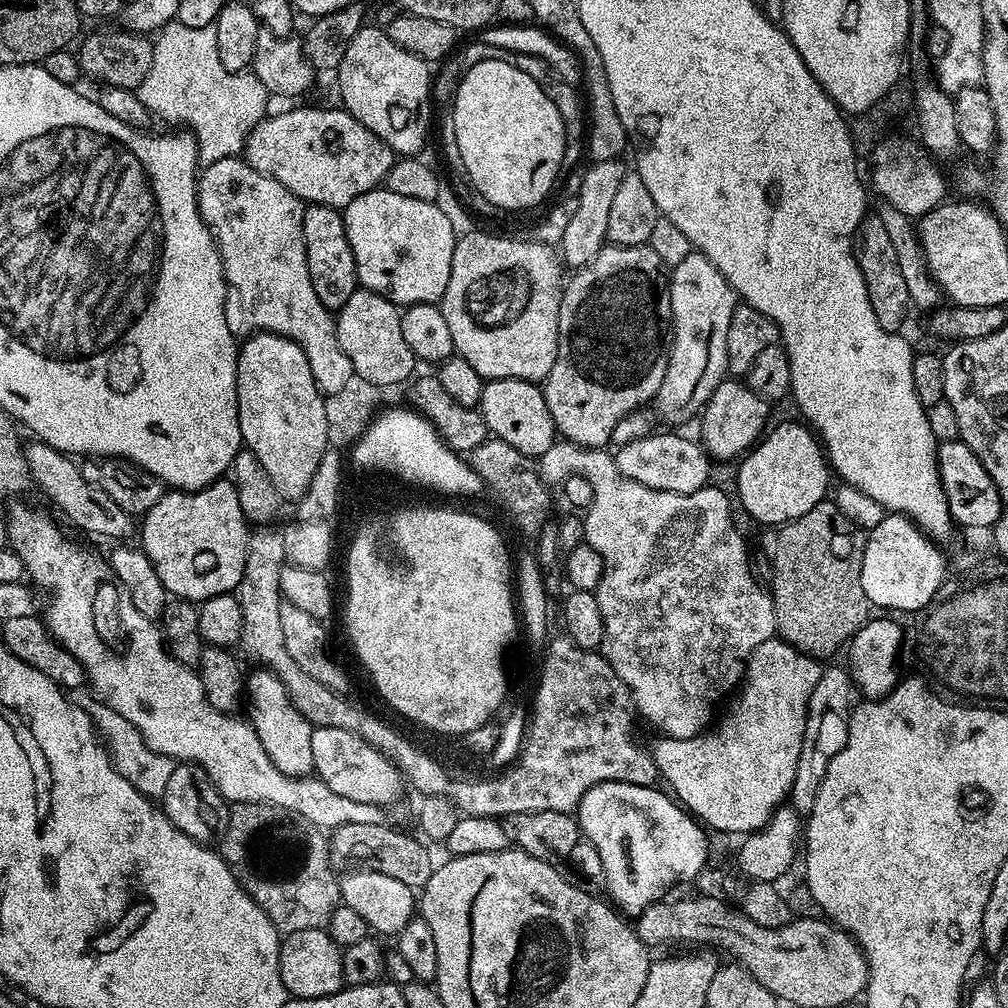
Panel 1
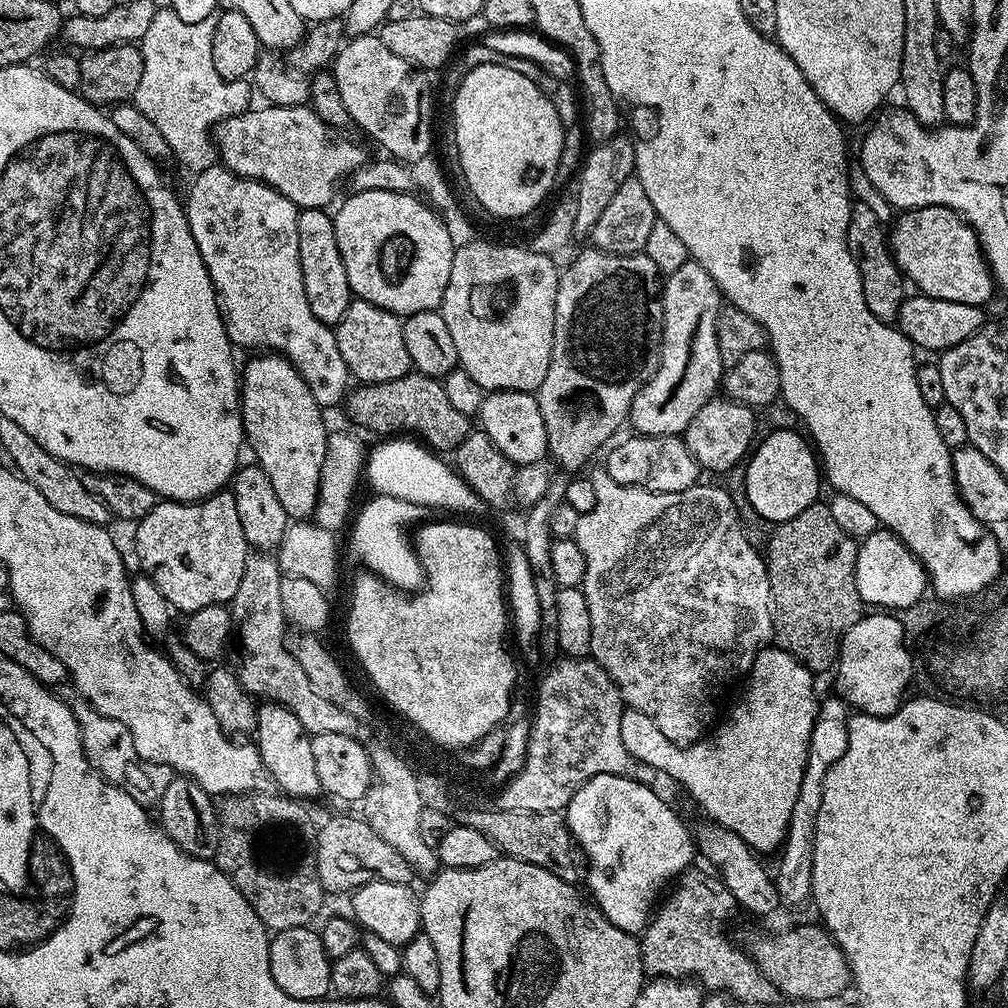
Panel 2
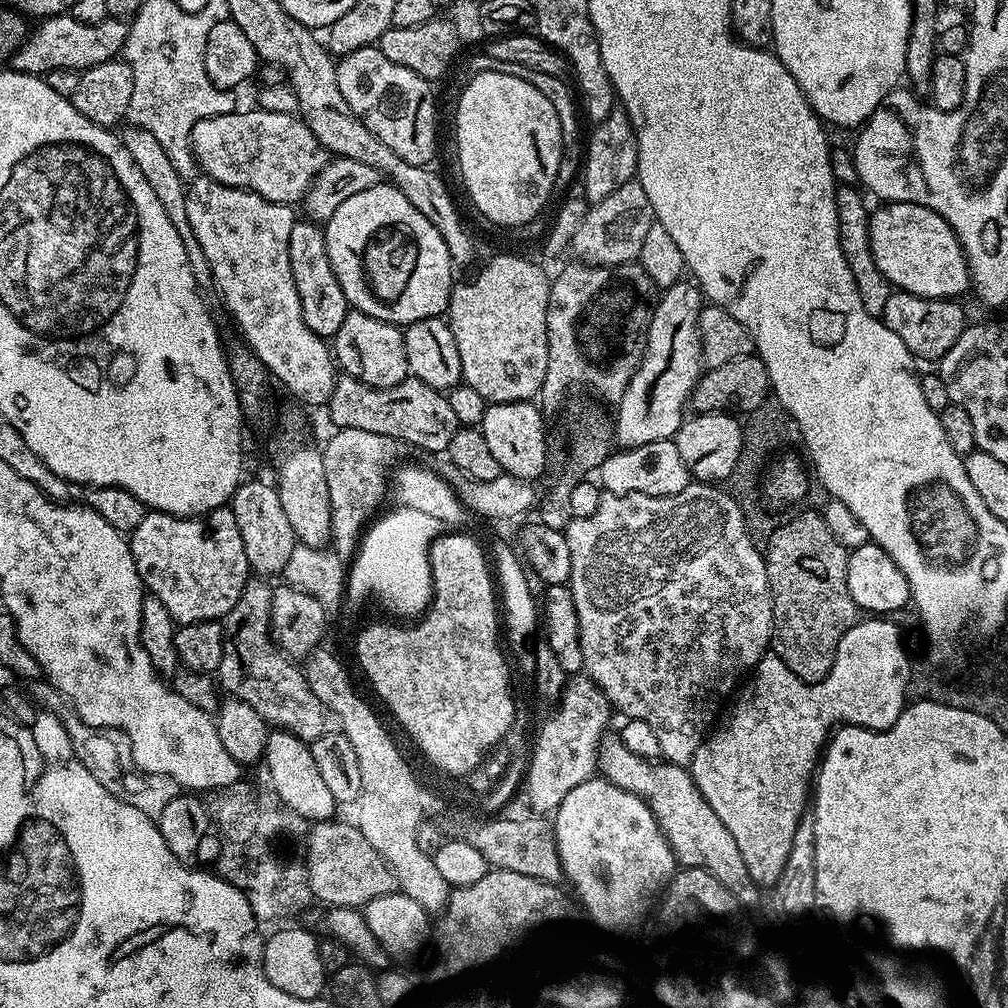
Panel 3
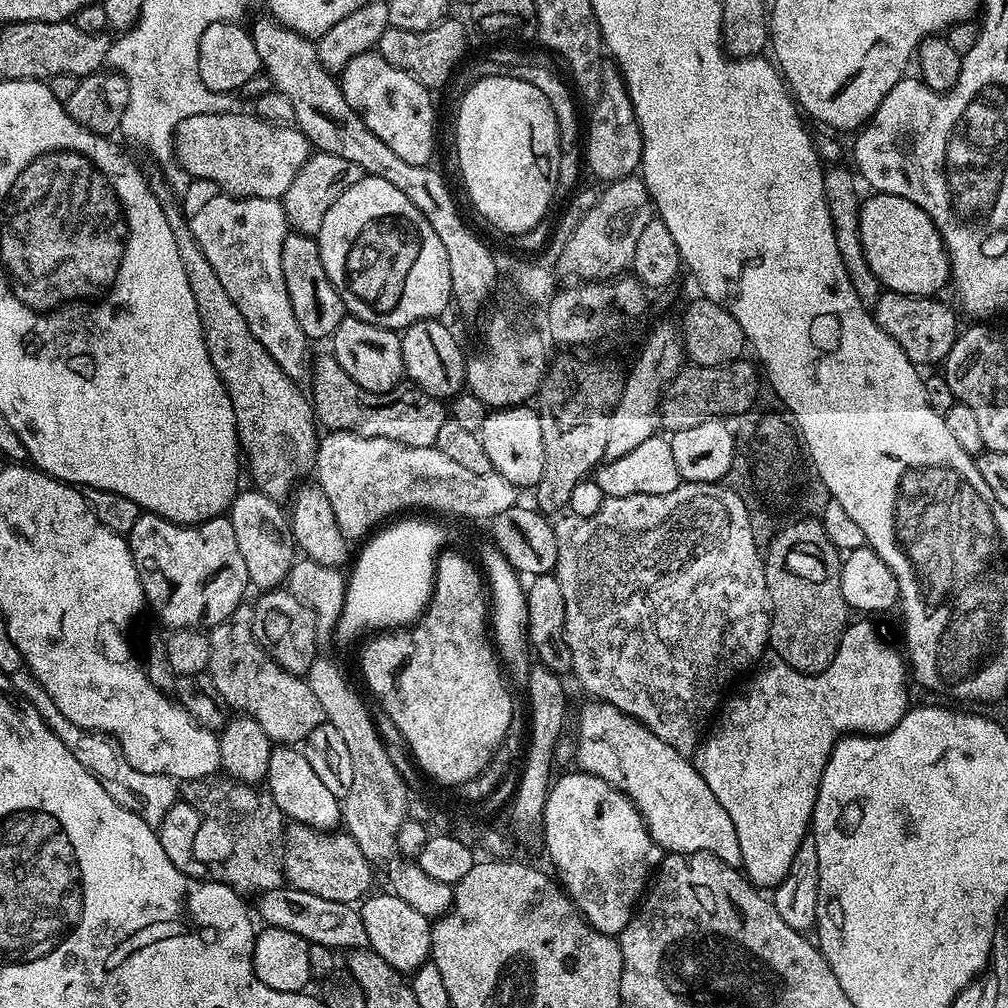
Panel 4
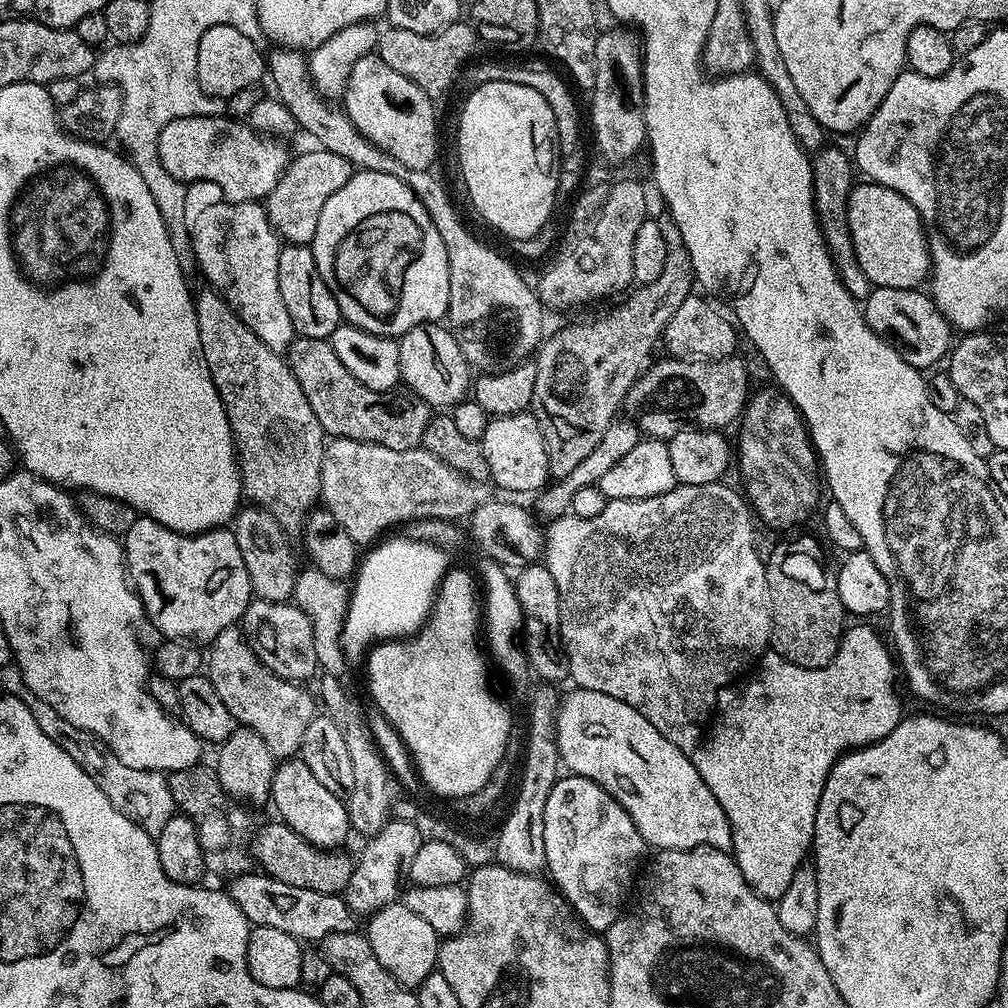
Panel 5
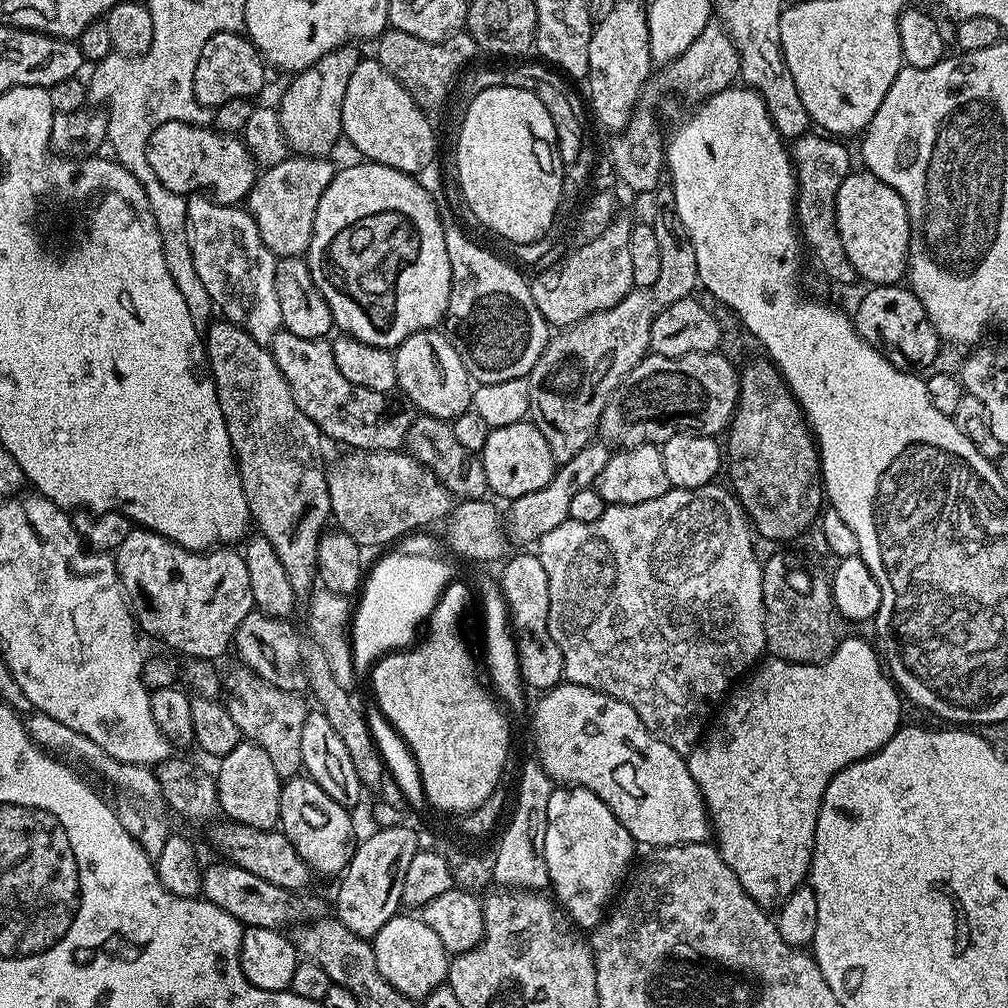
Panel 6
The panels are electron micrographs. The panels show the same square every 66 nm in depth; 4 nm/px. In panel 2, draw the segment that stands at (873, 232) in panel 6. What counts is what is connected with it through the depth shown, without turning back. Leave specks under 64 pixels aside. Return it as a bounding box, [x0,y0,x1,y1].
[890,204,994,306]

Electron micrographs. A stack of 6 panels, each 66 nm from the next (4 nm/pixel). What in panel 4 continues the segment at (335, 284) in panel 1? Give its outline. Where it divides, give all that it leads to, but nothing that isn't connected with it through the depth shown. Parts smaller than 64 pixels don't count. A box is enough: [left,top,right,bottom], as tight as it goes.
[282,230,346,342]

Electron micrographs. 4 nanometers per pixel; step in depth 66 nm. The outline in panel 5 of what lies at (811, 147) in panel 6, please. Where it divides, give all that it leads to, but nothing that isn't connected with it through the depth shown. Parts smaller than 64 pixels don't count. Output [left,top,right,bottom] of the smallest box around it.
[811,146,874,302]

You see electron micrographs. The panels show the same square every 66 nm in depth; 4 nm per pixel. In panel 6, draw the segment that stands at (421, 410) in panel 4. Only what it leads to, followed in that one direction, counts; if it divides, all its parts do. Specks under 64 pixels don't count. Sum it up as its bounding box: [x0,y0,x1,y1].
[270,330,418,452]

